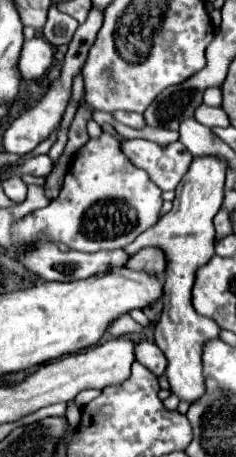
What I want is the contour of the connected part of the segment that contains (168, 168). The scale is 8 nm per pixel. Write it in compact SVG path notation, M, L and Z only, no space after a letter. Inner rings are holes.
M134 138L122 140L120 150L136 168L146 170L160 190L174 190L192 162L192 156L188 156L188 150L180 142L162 148L156 142Z

